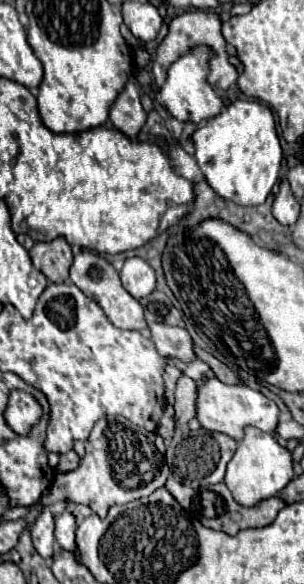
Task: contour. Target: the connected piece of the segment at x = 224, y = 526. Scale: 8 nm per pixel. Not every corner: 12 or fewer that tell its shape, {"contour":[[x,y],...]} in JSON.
{"contour":[[277,496],[251,508],[225,498],[225,512],[205,526],[231,536],[273,524],[285,502]]}

